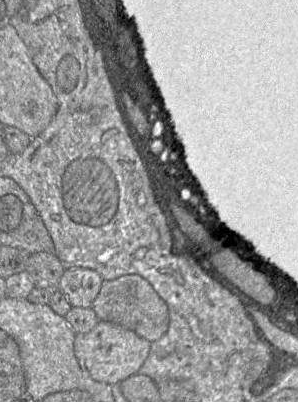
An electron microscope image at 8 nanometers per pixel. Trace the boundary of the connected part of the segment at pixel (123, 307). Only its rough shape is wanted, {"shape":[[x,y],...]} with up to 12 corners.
{"shape":[[136,274],[103,281],[99,321],[149,342],[169,324],[165,302]]}

